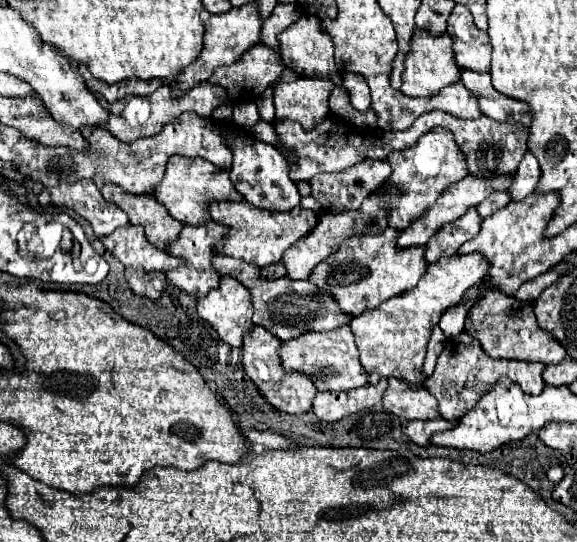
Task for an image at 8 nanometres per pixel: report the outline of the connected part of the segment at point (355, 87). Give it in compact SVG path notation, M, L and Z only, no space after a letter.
M347 72L347 74L343 74L343 84L351 94L353 108L359 112L367 112L371 108L371 96L369 96L369 88L367 88L367 82L363 80L363 76Z

